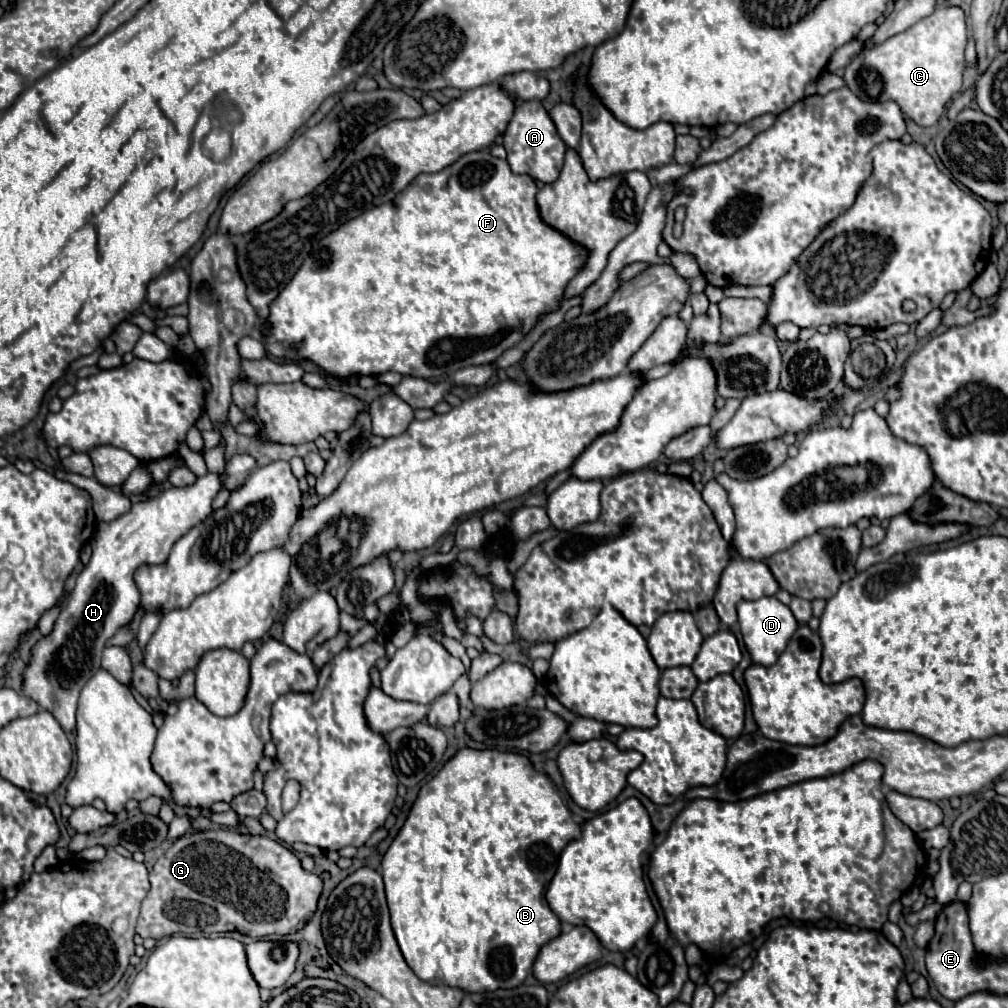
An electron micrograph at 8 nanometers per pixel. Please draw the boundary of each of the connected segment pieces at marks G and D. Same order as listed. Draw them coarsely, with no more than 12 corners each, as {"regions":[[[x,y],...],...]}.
{"regions":[[[176,839],[136,933],[294,933],[324,885],[284,843]],[[776,597],[740,601],[752,661],[772,665],[798,623]]]}

